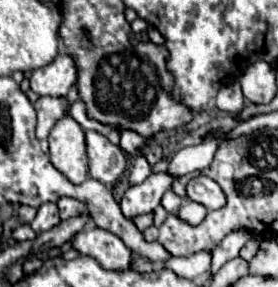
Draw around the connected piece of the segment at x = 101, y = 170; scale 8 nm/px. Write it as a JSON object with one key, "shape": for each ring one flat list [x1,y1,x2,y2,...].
{"shape":[[86,131,88,159,90,159,90,177,102,181,104,185,112,185,124,173,122,169,122,149,112,145,104,135,96,131]]}

